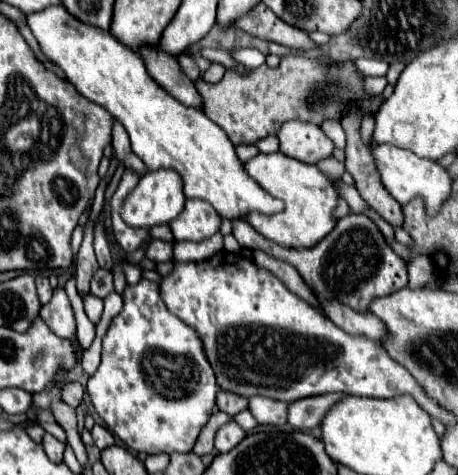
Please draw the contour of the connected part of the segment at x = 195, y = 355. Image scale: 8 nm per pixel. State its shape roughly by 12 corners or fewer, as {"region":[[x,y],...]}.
{"region":[[158,283],[122,293],[88,381],[138,453],[190,453],[216,403]]}

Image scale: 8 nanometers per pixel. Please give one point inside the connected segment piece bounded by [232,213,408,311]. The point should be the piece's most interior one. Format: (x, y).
(354, 264)

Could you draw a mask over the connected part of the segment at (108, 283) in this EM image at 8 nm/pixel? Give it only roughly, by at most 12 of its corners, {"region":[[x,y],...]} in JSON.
{"region":[[99,269],[90,293],[104,299],[114,291],[113,275]]}

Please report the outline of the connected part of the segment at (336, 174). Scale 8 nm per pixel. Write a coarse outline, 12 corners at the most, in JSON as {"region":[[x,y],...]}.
{"region":[[334,157],[318,161],[318,169],[332,185],[342,177],[344,165]]}

